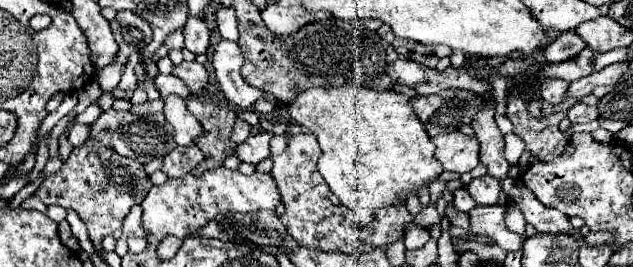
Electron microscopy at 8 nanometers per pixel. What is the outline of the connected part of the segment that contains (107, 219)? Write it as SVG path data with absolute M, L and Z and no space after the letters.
M87 140L83 146L73 148L61 170L45 178L35 194L45 204L59 204L63 208L75 210L87 224L91 242L101 248L101 240L107 234L113 234L113 230L121 228L123 218L129 214L131 206L141 204L147 196L147 190L151 190L151 180L145 174L141 162L123 158L107 146Z

